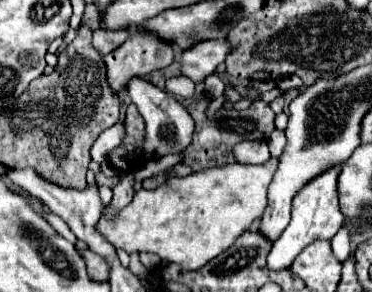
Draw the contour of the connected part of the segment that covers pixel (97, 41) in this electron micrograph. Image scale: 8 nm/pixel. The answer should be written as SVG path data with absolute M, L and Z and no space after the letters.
M97 29L97 31L93 31L93 45L95 45L95 49L99 49L101 55L107 55L107 53L115 51L127 39L127 35L129 35L127 29L119 29L119 31Z

